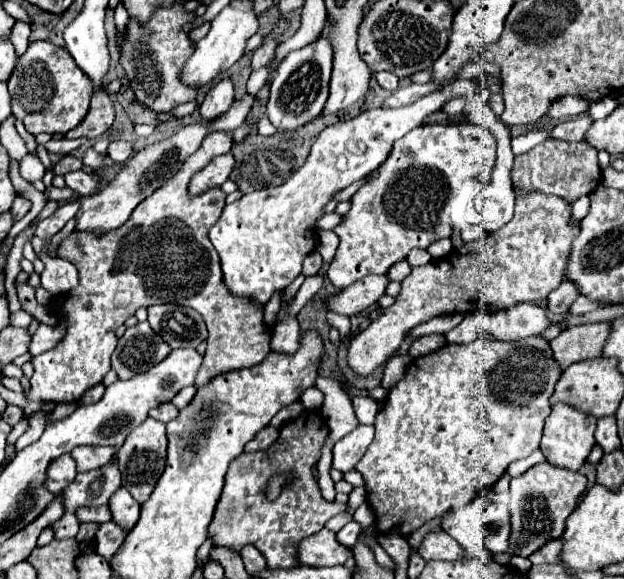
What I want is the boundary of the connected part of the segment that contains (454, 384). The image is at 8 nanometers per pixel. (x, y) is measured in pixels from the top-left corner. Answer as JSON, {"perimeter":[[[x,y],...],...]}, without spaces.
{"perimeter":[[[531,336],[531,338],[523,338],[517,342],[499,342],[499,340],[483,340],[477,338],[471,344],[445,344],[445,348],[439,348],[437,352],[431,352],[429,356],[419,356],[417,360],[413,360],[405,372],[405,376],[399,380],[399,384],[395,388],[389,390],[387,400],[383,410],[377,414],[375,420],[375,440],[369,446],[369,450],[365,452],[365,456],[359,460],[357,470],[363,474],[365,478],[365,490],[367,490],[367,500],[375,512],[375,526],[381,534],[401,534],[407,536],[411,532],[415,532],[417,528],[421,528],[423,524],[427,524],[429,520],[441,516],[443,512],[461,506],[461,504],[469,504],[471,500],[477,498],[477,494],[495,484],[501,474],[507,470],[507,466],[519,458],[529,456],[533,450],[539,448],[541,442],[541,430],[543,430],[543,422],[551,412],[551,404],[549,398],[553,394],[553,388],[557,384],[561,376],[559,366],[553,360],[551,348],[549,348],[549,340],[541,338],[541,336]]]}

